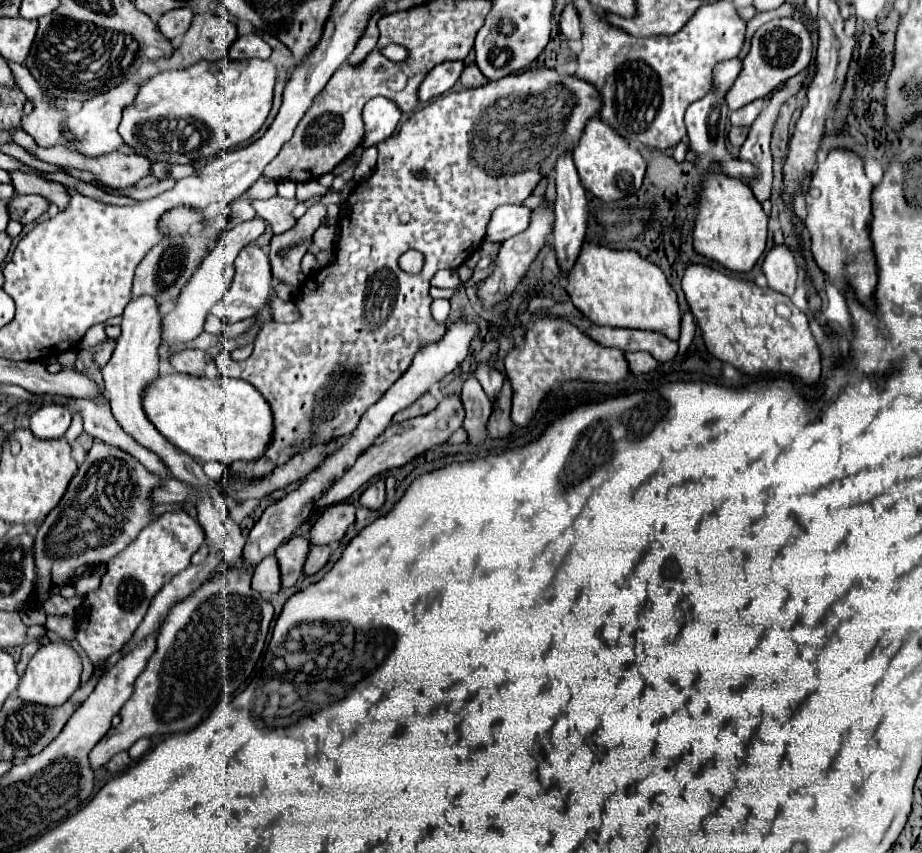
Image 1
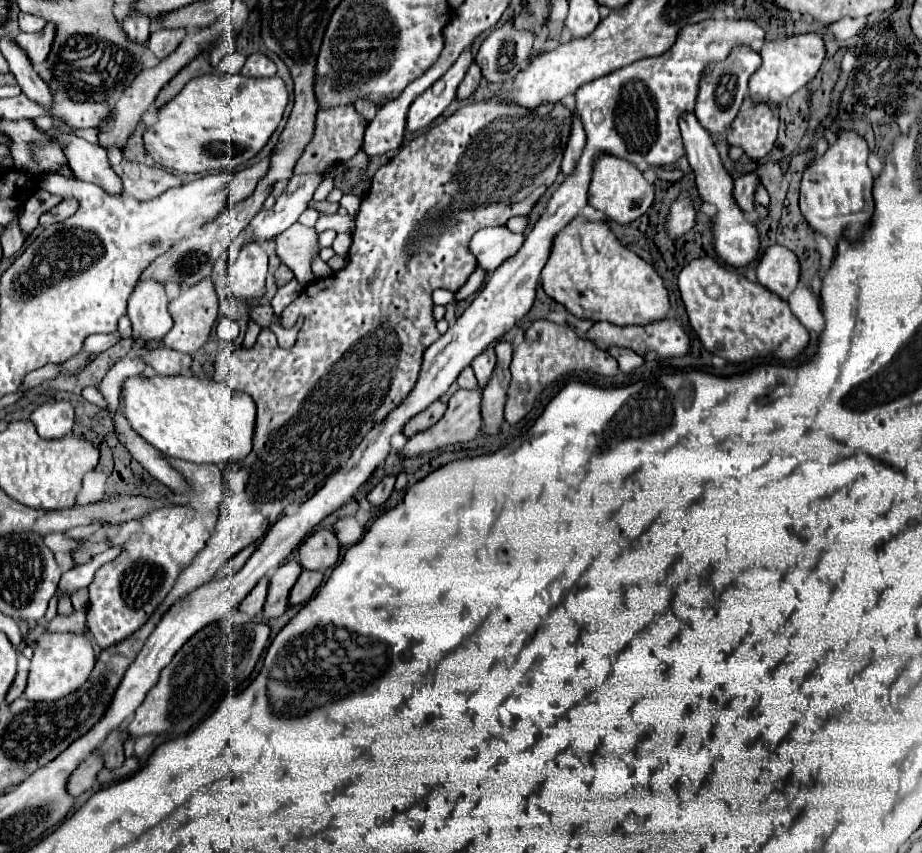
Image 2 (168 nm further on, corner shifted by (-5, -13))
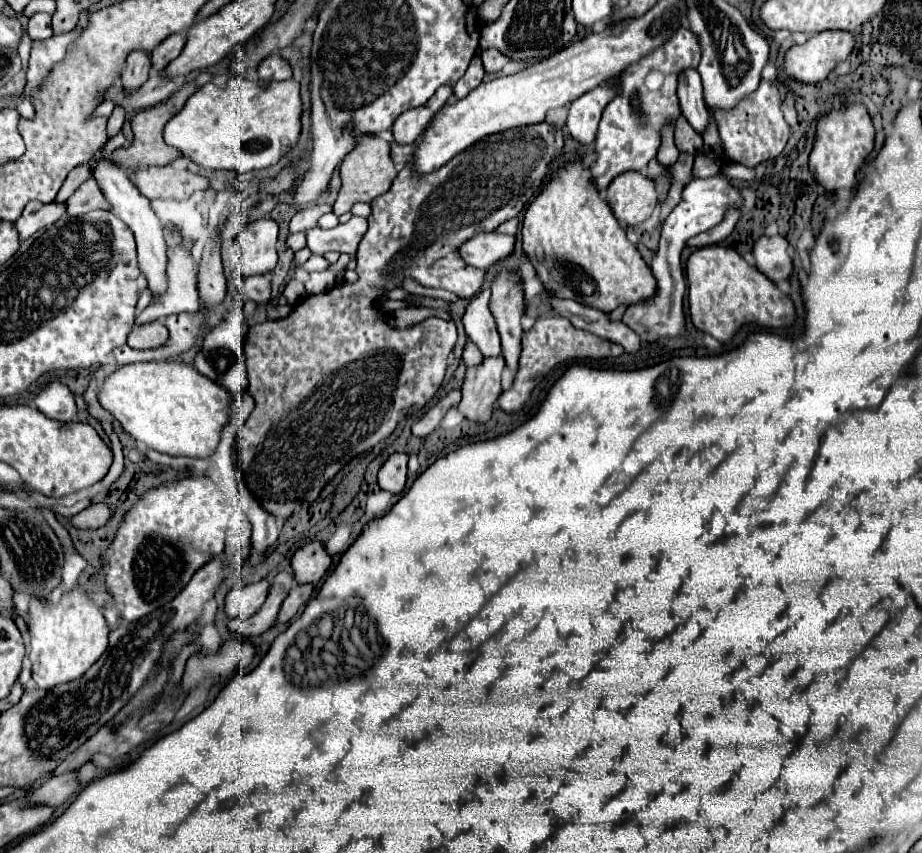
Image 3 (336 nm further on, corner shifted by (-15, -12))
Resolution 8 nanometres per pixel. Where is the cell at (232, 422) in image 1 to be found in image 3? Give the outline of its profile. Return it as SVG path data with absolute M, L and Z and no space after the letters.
M144 361L122 365L104 379L98 391L98 401L138 443L166 455L208 457L218 445L220 431L230 421L230 393L224 393L220 385L208 381L208 377L182 361Z

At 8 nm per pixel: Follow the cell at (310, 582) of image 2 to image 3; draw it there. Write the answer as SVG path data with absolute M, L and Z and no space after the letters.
M294 585L294 587L290 589L288 597L284 599L282 607L280 607L276 625L280 625L280 623L288 623L292 617L296 617L298 611L308 603L310 595L312 595L312 585Z

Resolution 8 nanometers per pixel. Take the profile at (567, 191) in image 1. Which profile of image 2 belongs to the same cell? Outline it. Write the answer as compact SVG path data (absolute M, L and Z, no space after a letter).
M574 114L574 126L572 126L572 134L570 134L570 140L568 140L568 146L564 150L564 160L562 160L562 174L570 174L574 172L574 166L578 164L578 158L582 154L582 148L584 148L584 142L586 142L586 134L584 134L584 128L578 120L578 116Z

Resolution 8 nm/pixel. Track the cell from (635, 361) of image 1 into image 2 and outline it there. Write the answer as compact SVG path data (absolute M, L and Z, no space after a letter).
M608 348L608 352L618 360L620 370L626 372L626 374L632 372L632 370L636 370L636 368L640 368L644 364L644 360L636 352L632 352L628 348Z

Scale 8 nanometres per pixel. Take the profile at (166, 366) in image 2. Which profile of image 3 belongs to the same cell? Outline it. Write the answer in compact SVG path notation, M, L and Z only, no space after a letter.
M152 321L150 325L134 325L128 333L128 345L132 349L152 349L164 345L168 339L168 329L162 321Z

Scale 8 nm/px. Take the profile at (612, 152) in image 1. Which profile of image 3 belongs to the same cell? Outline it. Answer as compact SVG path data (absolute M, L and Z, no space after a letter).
M622 173L606 189L606 201L624 227L644 223L658 201L654 183L640 173Z

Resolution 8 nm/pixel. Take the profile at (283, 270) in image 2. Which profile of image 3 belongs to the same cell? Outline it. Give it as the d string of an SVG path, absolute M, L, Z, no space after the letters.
M292 279L292 281L286 285L286 289L284 289L282 295L288 299L290 305L294 305L296 301L300 301L300 299L306 295L306 289L304 289L302 283L298 283L296 279Z

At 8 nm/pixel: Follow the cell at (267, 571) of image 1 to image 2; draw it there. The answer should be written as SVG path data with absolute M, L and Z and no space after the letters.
M262 578L254 588L252 592L240 602L240 610L248 616L256 616L264 610L264 604L266 604L266 594L268 594L268 584L270 584L270 578Z

